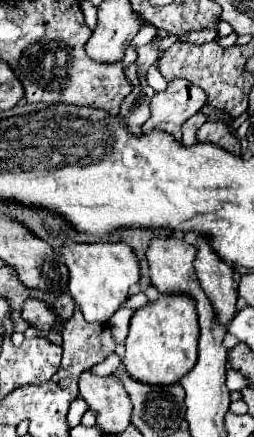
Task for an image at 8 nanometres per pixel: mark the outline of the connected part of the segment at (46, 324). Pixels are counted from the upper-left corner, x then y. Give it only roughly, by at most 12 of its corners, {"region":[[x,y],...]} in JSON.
{"region":[[38,298],[22,304],[22,318],[32,328],[54,330],[54,310]]}

